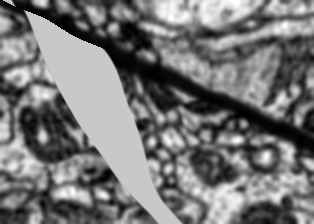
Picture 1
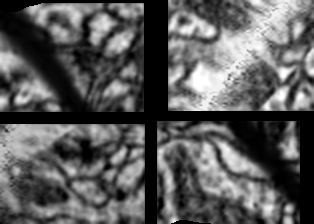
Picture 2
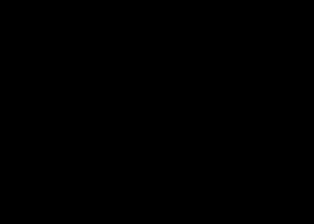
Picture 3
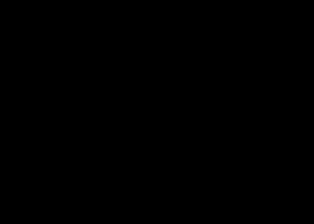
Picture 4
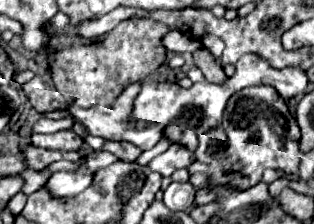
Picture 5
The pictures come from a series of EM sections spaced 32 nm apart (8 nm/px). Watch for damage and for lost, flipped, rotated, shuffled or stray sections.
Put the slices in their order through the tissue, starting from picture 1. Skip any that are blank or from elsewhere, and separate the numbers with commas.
1, 5, 2

